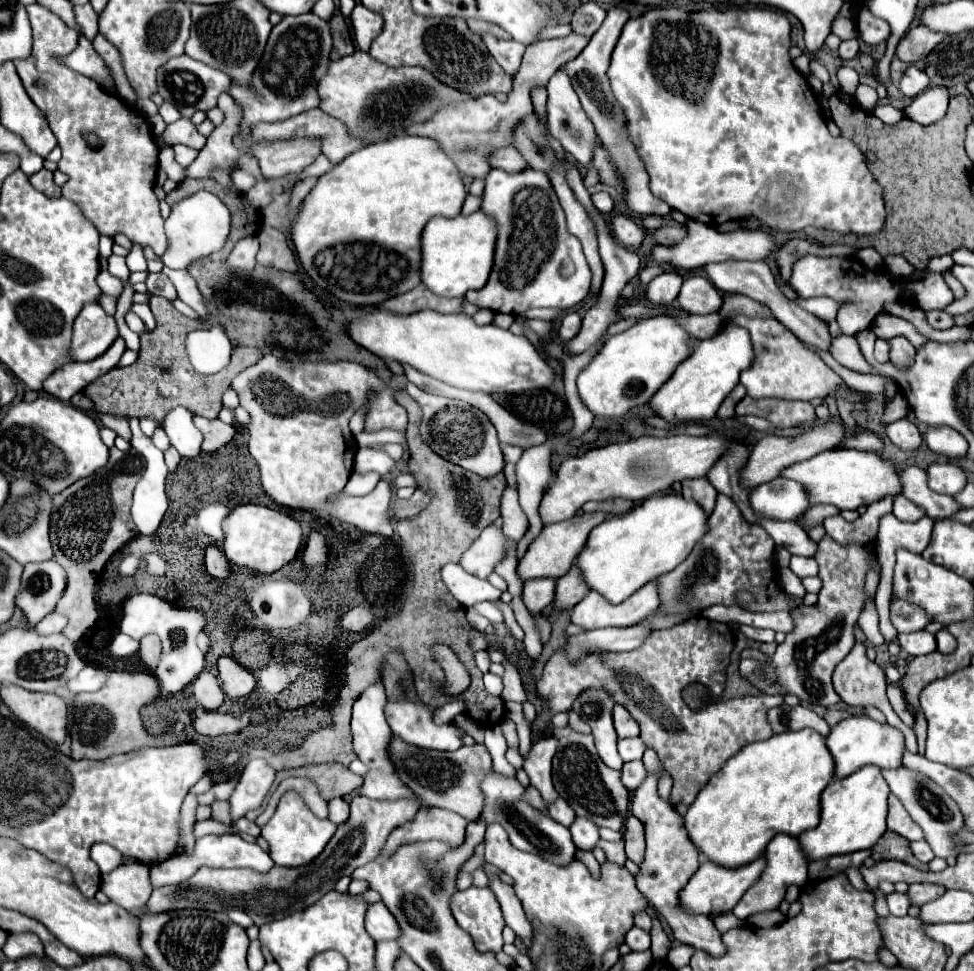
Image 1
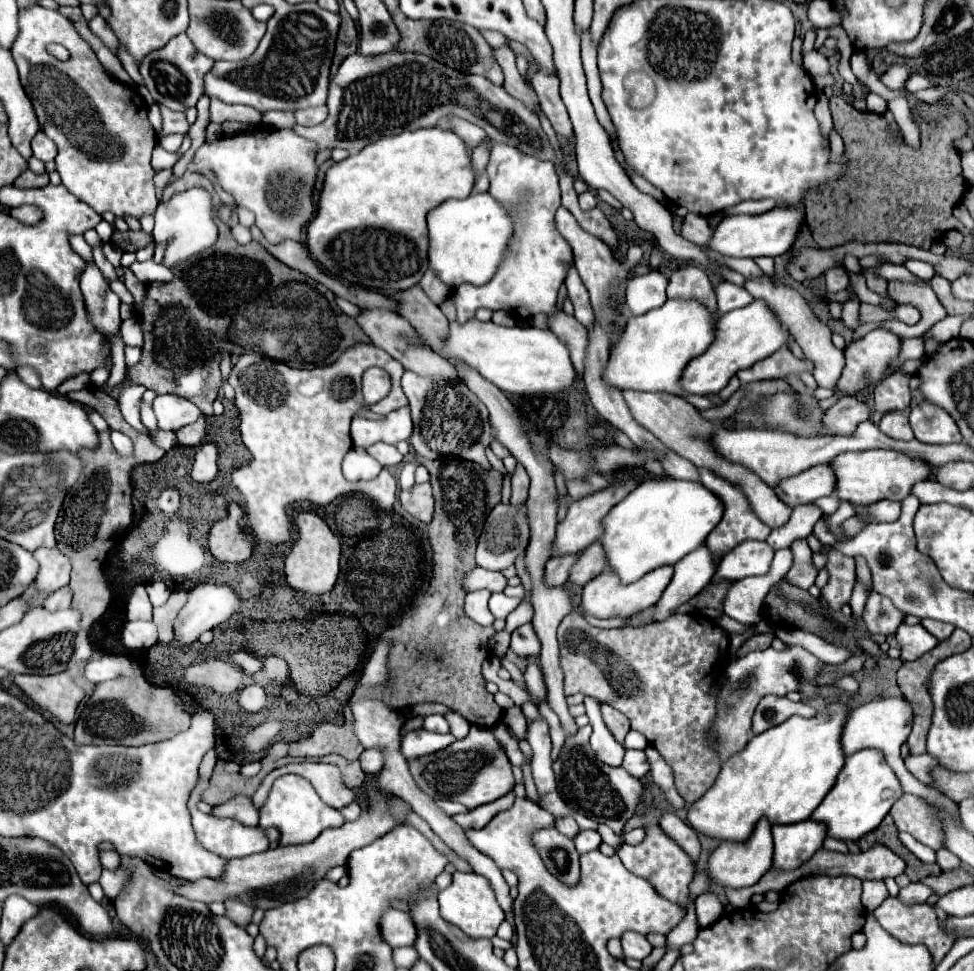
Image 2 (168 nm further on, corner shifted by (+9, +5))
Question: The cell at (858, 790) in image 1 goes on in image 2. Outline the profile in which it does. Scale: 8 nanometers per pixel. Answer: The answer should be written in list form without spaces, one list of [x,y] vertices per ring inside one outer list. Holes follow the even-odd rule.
[[[862,749],[850,757],[842,771],[836,777],[834,787],[828,791],[824,801],[812,813],[812,821],[826,825],[826,835],[838,841],[858,841],[872,829],[880,825],[880,821],[890,811],[892,803],[902,795],[902,787],[894,775],[894,771],[886,765],[884,755],[876,749]]]

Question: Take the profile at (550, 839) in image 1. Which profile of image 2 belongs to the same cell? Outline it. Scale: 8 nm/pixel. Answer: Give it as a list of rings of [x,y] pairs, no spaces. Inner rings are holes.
[[[556,827],[536,829],[532,833],[534,847],[538,849],[544,865],[548,871],[554,873],[560,881],[572,885],[578,881],[580,867],[578,867],[578,851],[570,837],[562,837]]]

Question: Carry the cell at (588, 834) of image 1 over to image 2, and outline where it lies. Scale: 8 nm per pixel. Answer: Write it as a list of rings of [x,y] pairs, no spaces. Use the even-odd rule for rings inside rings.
[[[580,831],[578,837],[574,837],[574,845],[578,849],[578,853],[586,853],[592,849],[598,849],[598,845],[602,843],[600,835],[596,831]]]

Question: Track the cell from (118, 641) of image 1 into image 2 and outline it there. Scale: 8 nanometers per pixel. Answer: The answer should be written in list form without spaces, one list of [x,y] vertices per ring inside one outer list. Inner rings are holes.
[[[152,621],[126,623],[120,641],[126,649],[150,649],[156,643],[156,625]]]

